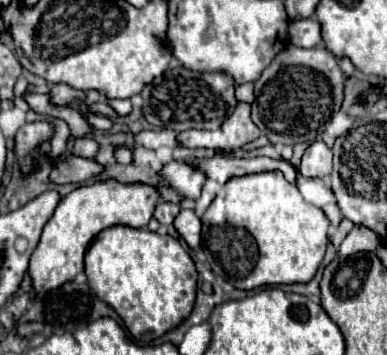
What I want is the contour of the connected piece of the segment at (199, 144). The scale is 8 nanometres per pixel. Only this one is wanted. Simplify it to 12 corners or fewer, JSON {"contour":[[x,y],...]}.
{"contour":[[239,102],[217,130],[177,132],[187,148],[237,150],[261,136]]}

